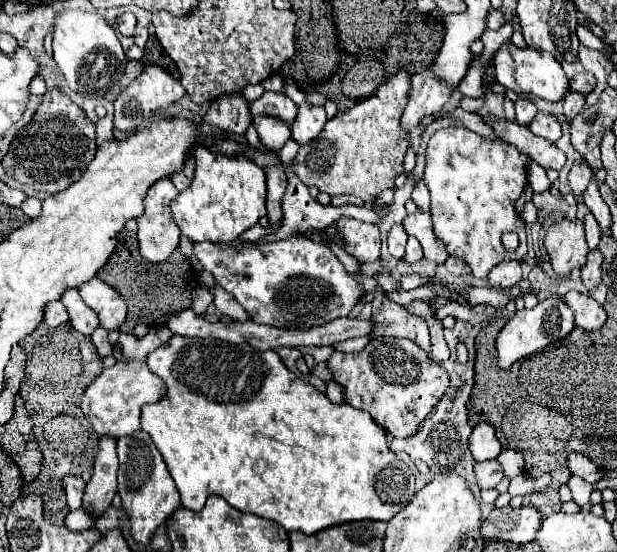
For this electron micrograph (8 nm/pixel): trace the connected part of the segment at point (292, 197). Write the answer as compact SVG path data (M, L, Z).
M290 138L279 151L279 156L282 160L285 173L288 178L288 190L286 190L286 194L284 194L284 204L282 204L282 208L284 208L284 220L282 220L282 224L280 224L280 228L278 228L276 232L272 232L271 234L264 236L263 239L256 242L257 244L267 243L270 241L276 242L276 240L282 240L282 238L288 238L288 236L294 236L294 234L304 234L306 230L312 230L312 228L316 228L316 230L324 230L326 226L330 226L332 222L336 222L340 216L350 216L350 218L358 218L358 220L364 220L364 222L374 222L374 224L378 222L378 216L376 216L372 210L368 210L366 206L344 204L344 206L336 208L336 206L322 206L320 202L312 200L312 196L308 194L306 184L304 184L300 178L296 178L294 172L290 170L292 159L295 158L299 147L299 144Z

